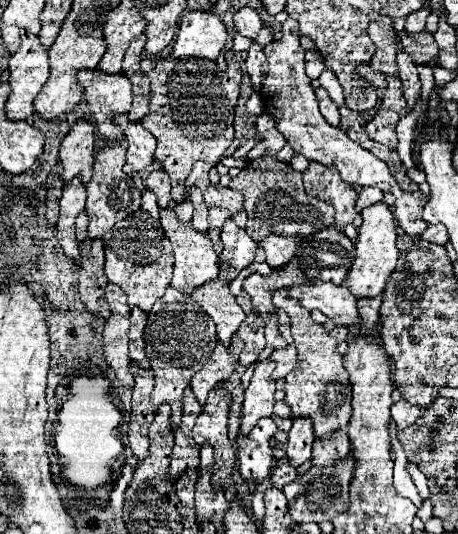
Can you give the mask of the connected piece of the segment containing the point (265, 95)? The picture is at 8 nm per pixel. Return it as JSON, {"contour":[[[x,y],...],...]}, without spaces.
{"contour":[[[288,17],[282,23],[282,37],[272,41],[266,49],[266,61],[268,61],[268,73],[264,77],[260,95],[266,101],[268,107],[278,109],[280,113],[272,113],[272,117],[278,123],[278,131],[286,137],[288,145],[294,149],[294,153],[302,153],[310,161],[318,161],[326,167],[336,167],[338,173],[346,183],[352,187],[364,187],[372,185],[382,191],[390,191],[396,197],[396,221],[398,225],[412,237],[420,237],[428,223],[422,219],[422,209],[426,205],[426,197],[416,191],[408,193],[402,191],[400,185],[396,183],[394,175],[388,171],[386,163],[380,161],[376,155],[370,151],[364,151],[358,143],[354,143],[342,129],[336,129],[326,123],[326,119],[318,111],[318,101],[314,95],[314,87],[310,77],[304,73],[304,49],[300,47],[298,41],[298,21]]]}

